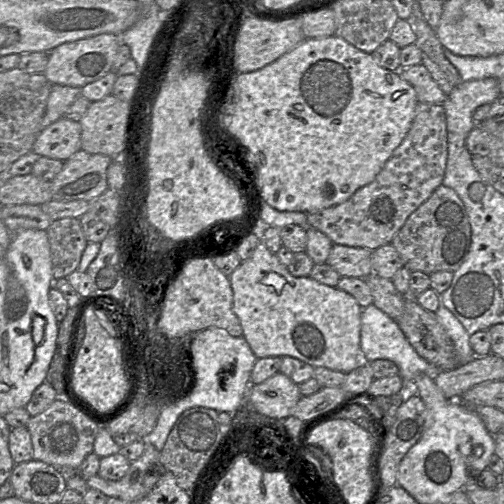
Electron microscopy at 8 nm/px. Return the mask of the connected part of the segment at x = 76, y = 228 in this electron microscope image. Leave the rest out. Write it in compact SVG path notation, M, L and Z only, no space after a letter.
M78 218L55 220L46 230L50 245L54 280L74 272L88 244Z

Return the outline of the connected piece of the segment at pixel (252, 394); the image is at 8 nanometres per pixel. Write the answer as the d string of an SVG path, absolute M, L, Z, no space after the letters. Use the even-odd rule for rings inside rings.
M281 372L265 381L250 385L246 401L259 413L270 418L284 419L301 398L299 384Z

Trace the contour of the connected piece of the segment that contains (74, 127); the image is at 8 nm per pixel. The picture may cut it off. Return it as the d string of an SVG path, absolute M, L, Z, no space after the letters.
M60 118L37 136L32 151L39 156L67 161L81 150L81 125L77 121Z

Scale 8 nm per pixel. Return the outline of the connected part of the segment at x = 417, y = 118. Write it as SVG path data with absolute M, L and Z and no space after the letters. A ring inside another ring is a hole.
M419 103L409 132L369 184L357 189L345 202L307 213L308 227L326 234L333 244L375 250L392 242L407 218L442 185L447 162L446 116L442 104Z

